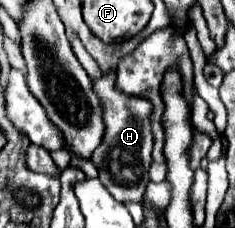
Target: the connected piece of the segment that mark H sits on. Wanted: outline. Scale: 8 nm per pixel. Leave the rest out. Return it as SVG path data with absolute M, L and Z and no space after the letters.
M107 74L95 80L95 92L99 94L105 106L105 124L107 134L103 144L93 152L91 162L99 170L101 184L109 190L109 194L119 200L121 204L135 202L145 206L145 190L149 184L149 164L151 164L151 148L153 148L153 134L151 134L151 104L137 96L127 96L115 88L115 74Z

